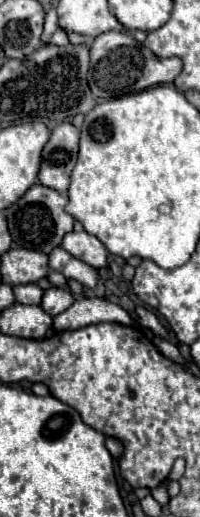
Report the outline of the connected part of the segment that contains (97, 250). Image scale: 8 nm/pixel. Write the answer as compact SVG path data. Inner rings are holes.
M72 231L72 233L66 233L64 241L62 241L62 247L76 259L84 261L86 265L94 267L94 269L100 269L106 265L106 259L108 259L108 251L106 247L102 245L102 241L86 231Z

